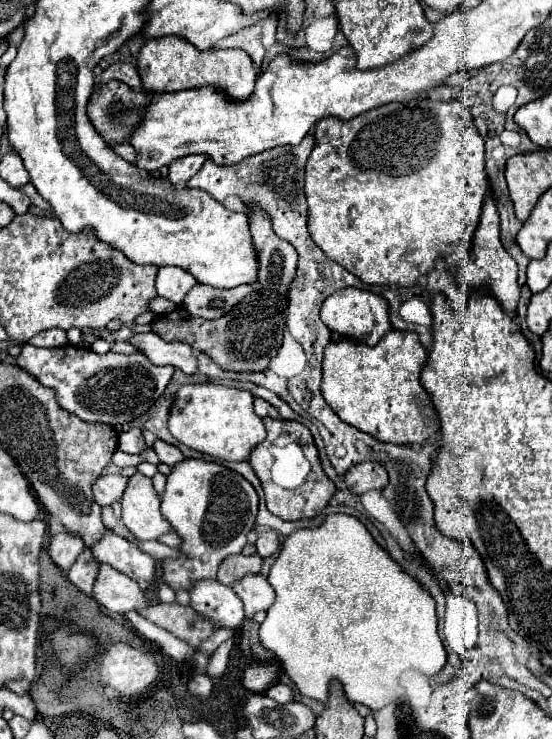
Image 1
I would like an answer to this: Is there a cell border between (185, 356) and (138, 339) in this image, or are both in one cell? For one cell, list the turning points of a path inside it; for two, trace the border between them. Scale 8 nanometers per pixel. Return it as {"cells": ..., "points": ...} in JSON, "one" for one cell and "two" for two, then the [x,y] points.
{"cells":"one","points":[[175,348]]}

